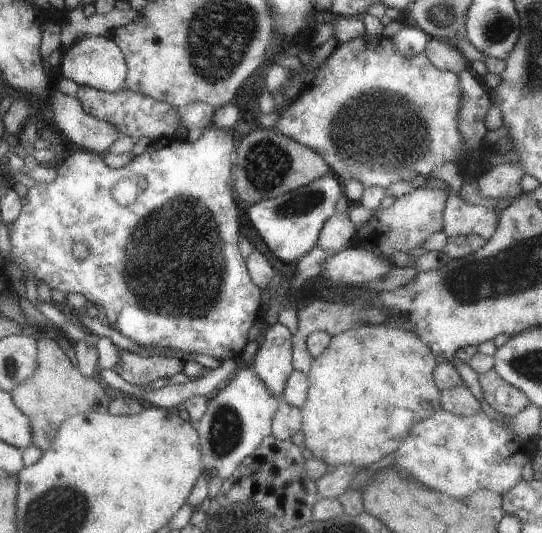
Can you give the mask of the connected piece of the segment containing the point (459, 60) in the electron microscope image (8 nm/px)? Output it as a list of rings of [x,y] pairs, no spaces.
[[[430,38],[425,44],[423,53],[428,62],[438,70],[458,74],[468,68],[467,61],[460,50],[447,41]]]

